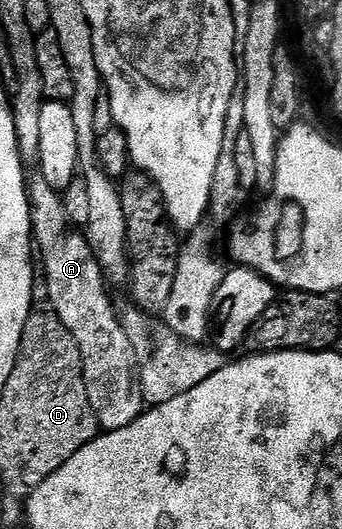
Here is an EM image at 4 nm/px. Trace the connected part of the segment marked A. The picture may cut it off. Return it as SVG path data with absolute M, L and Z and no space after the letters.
M84 234L59 235L55 243L35 243L39 259L45 262L45 287L49 290L51 310L67 325L83 361L87 401L98 424L105 431L118 431L131 425L146 410L140 391L139 366L127 334L116 316L114 300L105 288L103 263Z

